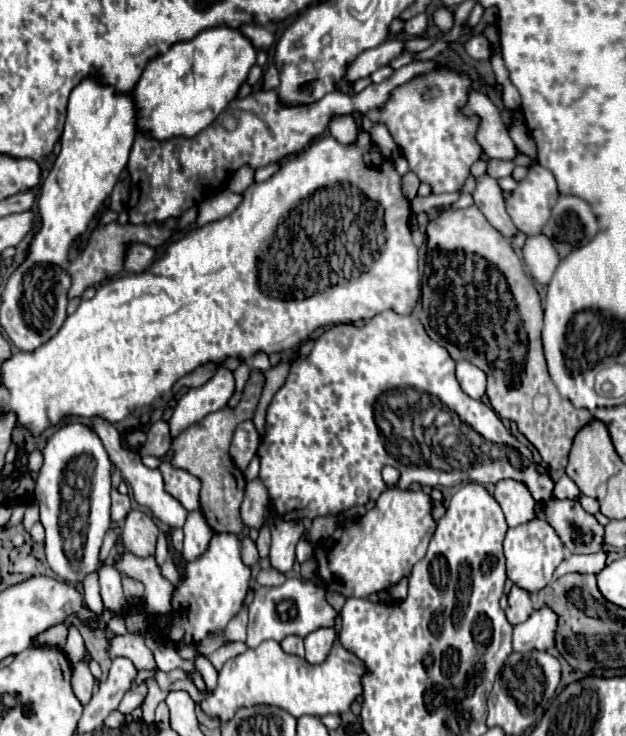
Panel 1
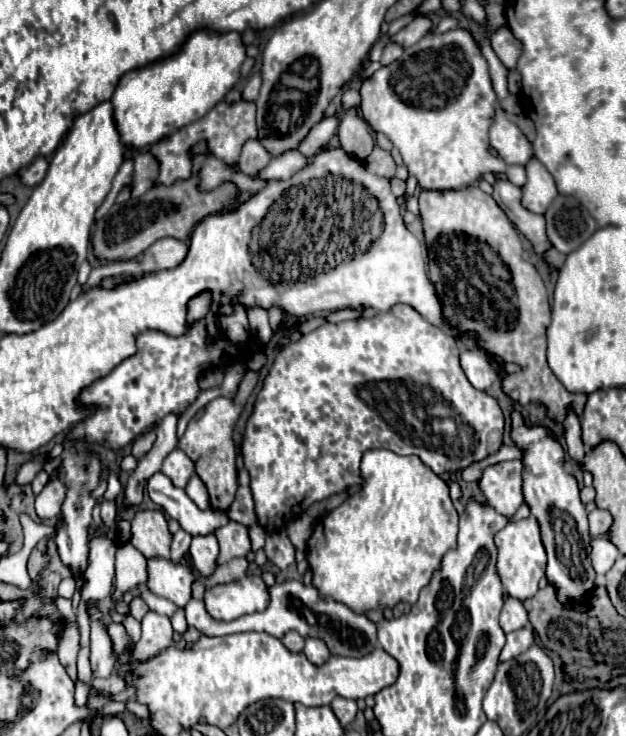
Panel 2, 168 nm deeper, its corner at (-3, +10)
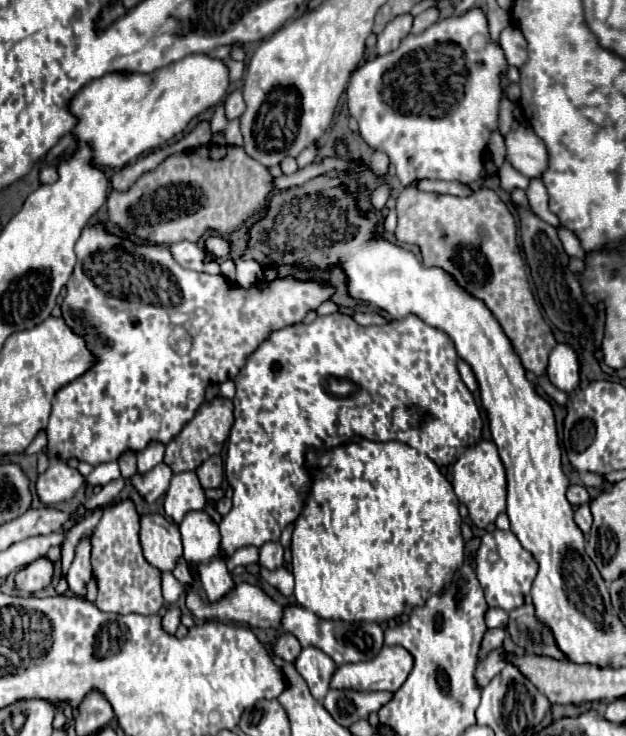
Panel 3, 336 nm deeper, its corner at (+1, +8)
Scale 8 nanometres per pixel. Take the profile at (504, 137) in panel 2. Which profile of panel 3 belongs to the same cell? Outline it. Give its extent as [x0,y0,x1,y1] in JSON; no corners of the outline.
[504,125,548,177]

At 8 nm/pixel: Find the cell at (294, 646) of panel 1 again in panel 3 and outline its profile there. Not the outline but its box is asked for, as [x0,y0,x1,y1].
[272,633,300,663]

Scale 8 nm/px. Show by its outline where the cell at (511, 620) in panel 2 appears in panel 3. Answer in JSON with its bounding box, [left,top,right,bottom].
[480,627,506,659]

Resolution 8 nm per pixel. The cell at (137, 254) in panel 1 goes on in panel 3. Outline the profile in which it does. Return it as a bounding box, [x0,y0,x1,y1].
[168,241,220,275]

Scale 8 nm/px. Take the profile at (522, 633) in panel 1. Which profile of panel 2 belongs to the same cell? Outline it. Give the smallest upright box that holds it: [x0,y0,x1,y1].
[500,627,534,663]

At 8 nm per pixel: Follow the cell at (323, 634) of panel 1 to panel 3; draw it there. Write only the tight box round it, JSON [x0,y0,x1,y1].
[294,647,336,701]

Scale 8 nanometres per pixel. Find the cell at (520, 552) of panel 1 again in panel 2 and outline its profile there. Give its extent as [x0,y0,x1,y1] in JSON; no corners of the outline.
[494,517,546,601]

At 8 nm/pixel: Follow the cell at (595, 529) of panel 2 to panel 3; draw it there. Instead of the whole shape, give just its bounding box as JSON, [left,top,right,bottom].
[574,503,592,535]

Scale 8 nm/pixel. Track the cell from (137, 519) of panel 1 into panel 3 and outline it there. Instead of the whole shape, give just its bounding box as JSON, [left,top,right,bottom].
[140,513,182,571]

